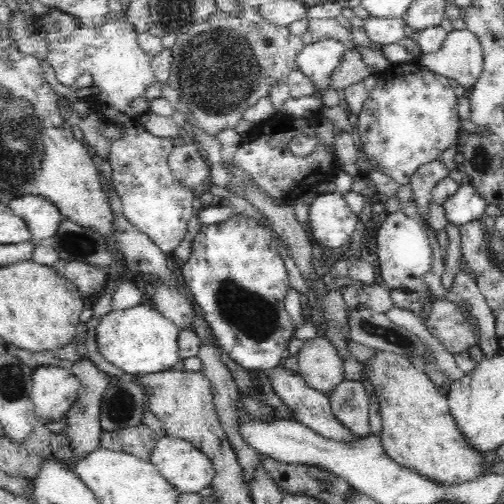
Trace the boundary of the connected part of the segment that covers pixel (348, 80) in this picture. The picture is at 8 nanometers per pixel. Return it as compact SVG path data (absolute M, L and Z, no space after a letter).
M348 46L340 66L330 75L329 86L334 90L344 90L370 75L368 65L363 61L361 53Z

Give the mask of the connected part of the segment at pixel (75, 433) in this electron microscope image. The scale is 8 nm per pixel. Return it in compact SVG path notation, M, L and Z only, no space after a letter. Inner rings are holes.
M82 358L76 361L70 371L80 379L81 387L76 395L74 404L64 418L65 429L63 433L69 440L72 449L72 456L64 463L68 464L68 468L76 468L80 460L84 460L84 457L89 452L101 446L100 435L103 431L100 420L101 404L104 392L108 388L111 379L110 375L98 369L89 358Z

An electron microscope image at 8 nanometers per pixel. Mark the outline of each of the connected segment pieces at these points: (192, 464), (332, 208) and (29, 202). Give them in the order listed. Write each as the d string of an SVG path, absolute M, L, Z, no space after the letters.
M166 436L158 438L152 449L149 461L157 472L164 477L168 485L172 485L179 493L199 493L202 488L210 487L214 472L212 463L190 441Z
M336 191L315 194L308 224L314 241L320 247L336 249L346 248L359 219L349 208L346 197Z
M24 196L12 200L9 208L24 220L32 234L32 242L51 242L58 233L63 217L58 208L40 196Z

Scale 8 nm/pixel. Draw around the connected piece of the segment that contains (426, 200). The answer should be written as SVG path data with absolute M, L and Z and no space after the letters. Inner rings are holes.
M441 159L423 164L411 176L410 186L414 192L413 198L426 225L429 225L427 219L429 218L428 212L432 190L436 183L442 178L446 178L446 176L448 176L448 166Z

